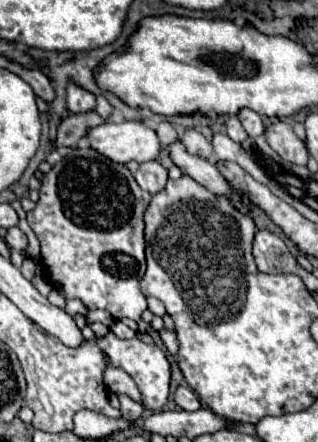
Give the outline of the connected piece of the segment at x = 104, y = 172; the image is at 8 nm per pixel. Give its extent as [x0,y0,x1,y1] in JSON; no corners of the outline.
[27,149,151,323]

